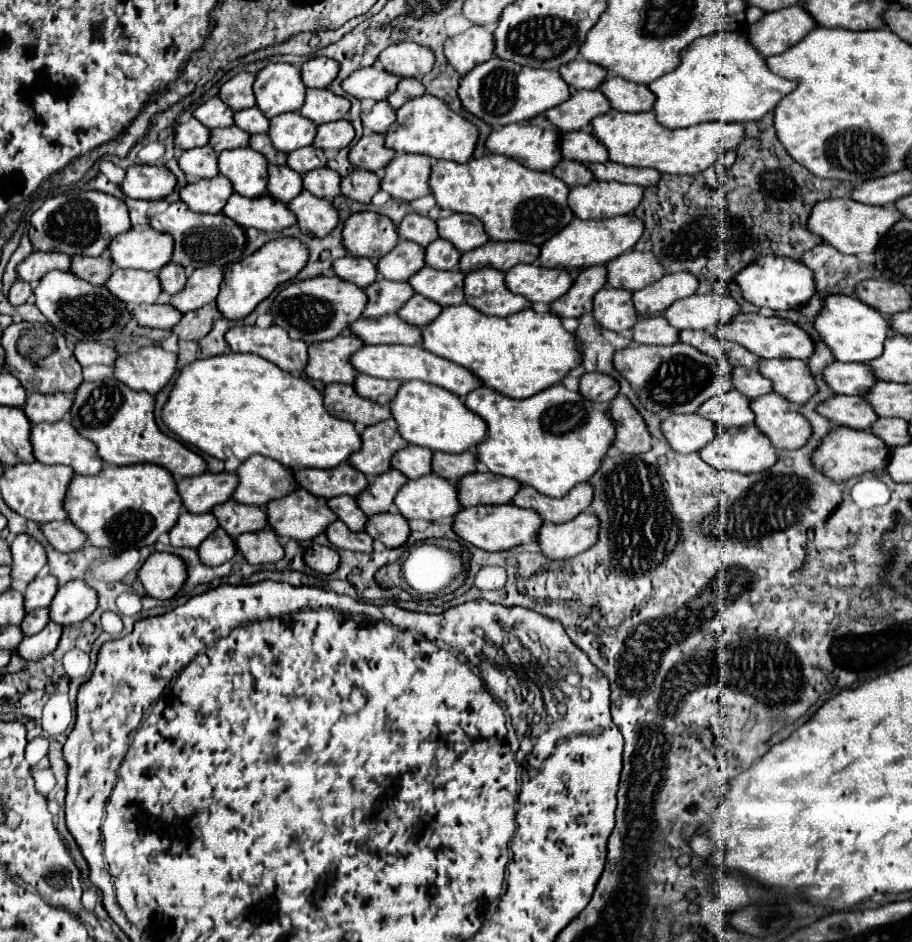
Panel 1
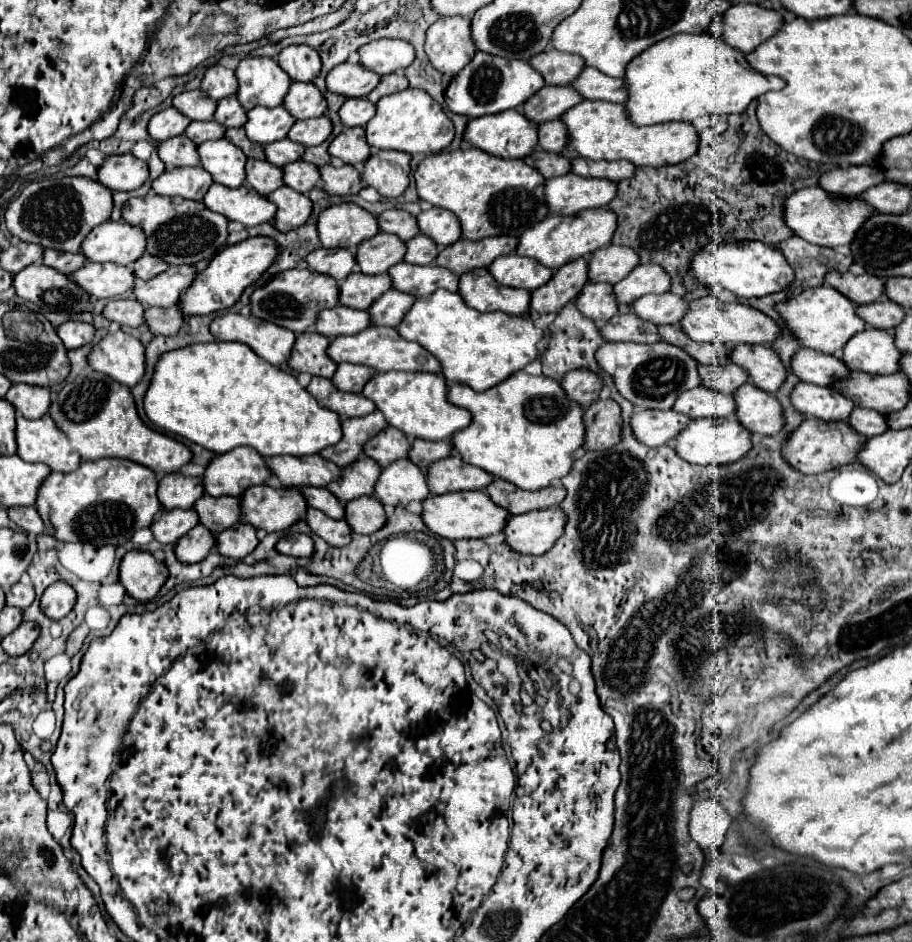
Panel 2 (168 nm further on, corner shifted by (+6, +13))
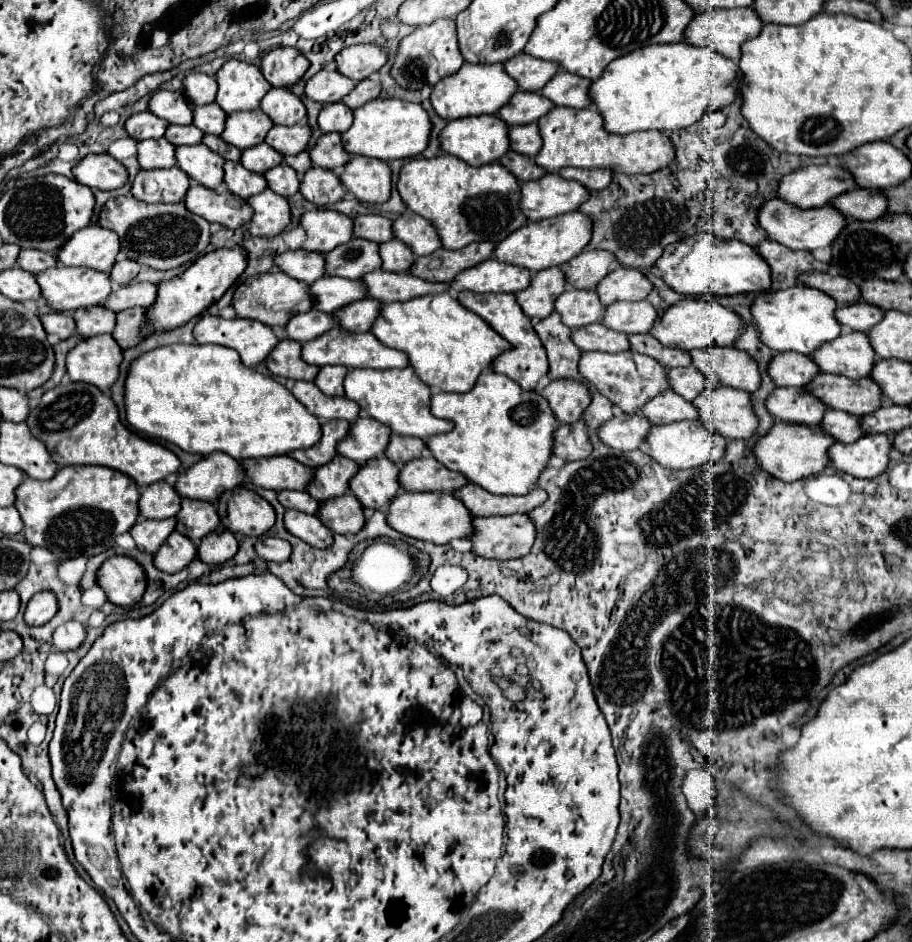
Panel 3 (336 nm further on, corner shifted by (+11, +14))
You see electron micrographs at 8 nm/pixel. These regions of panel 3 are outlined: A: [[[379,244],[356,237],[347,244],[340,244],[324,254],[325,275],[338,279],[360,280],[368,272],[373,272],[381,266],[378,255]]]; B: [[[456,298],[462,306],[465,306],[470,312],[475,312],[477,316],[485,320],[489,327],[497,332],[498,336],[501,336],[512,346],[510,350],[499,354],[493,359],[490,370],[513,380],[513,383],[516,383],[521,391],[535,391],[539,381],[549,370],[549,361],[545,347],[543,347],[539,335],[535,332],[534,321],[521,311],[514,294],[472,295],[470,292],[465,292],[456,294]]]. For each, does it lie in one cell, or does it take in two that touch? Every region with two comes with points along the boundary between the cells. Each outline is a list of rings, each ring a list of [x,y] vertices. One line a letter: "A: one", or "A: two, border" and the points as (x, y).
A: one
B: one

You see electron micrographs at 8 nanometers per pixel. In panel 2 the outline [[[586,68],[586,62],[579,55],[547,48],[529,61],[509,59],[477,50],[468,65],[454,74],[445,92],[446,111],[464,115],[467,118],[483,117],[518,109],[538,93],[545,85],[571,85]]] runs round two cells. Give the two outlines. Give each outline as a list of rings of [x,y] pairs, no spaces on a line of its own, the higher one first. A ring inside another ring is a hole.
[[[551,47],[530,58],[529,63],[540,73],[545,85],[571,85],[586,68],[586,62],[579,55]]]
[[[477,50],[468,65],[452,76],[449,85],[444,89],[446,111],[464,115],[467,118],[483,117],[518,109],[545,87],[540,73],[529,61],[509,59]]]

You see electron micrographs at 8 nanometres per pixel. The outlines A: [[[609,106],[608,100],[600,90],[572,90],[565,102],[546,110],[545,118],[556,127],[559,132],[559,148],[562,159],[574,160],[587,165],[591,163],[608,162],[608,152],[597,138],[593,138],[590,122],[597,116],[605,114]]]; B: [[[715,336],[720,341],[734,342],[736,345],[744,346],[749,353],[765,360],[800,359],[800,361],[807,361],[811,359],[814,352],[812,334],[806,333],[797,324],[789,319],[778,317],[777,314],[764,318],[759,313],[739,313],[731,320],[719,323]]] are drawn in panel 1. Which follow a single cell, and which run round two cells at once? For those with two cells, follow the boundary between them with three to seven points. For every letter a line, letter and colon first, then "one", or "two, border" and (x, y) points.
A: two, border (589, 130), (583, 128), (559, 133)
B: one

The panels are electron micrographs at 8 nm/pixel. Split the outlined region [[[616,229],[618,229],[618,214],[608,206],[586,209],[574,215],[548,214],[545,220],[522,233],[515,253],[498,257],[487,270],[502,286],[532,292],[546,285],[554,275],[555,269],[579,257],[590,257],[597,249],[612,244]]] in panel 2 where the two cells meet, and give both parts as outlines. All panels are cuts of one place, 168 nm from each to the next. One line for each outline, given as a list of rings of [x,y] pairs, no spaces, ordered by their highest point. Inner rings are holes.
[[[608,206],[586,209],[574,215],[548,214],[545,220],[522,233],[516,254],[535,259],[549,269],[555,270],[579,257],[590,257],[597,249],[612,244],[616,229],[618,229],[618,214]]]
[[[516,252],[498,257],[487,267],[487,270],[502,286],[526,289],[531,292],[546,285],[555,273],[555,270],[549,269],[539,261],[519,256]]]

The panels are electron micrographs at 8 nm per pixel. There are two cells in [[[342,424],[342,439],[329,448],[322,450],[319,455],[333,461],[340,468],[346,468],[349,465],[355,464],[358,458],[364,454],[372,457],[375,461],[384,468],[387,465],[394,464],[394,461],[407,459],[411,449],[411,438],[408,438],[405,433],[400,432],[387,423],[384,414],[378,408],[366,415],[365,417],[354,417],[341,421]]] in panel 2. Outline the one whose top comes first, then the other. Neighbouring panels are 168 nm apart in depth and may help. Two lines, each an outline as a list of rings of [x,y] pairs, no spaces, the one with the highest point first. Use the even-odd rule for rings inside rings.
[[[378,408],[365,417],[354,417],[341,421],[342,439],[329,448],[322,450],[319,455],[333,461],[340,468],[355,464],[363,456],[364,446],[377,433],[386,430],[389,426],[384,414]]]
[[[392,426],[377,433],[364,446],[364,453],[372,457],[384,468],[394,464],[394,461],[407,459],[411,449],[411,438]]]

